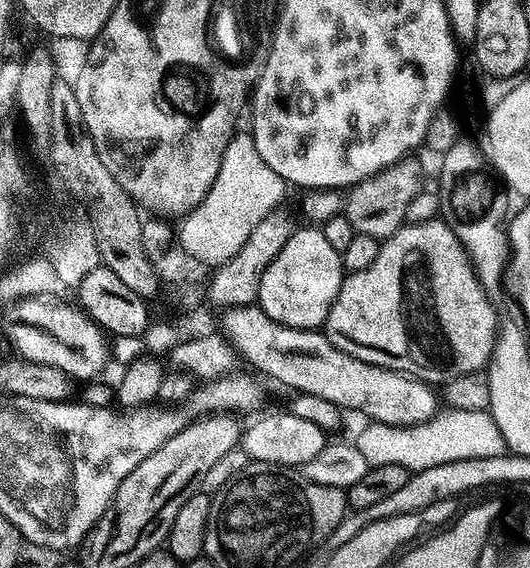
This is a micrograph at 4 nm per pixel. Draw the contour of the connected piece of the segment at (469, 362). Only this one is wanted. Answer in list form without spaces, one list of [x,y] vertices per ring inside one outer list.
[[[436,218],[425,222],[424,224],[407,224],[398,228],[393,235],[388,236],[386,240],[379,245],[377,258],[365,270],[352,272],[344,275],[343,285],[333,302],[333,306],[327,315],[327,321],[323,324],[322,331],[327,340],[337,350],[349,354],[354,360],[369,362],[373,366],[388,368],[394,372],[401,372],[404,376],[409,376],[417,380],[422,380],[432,386],[444,386],[451,380],[461,378],[471,373],[478,373],[486,369],[487,360],[491,357],[493,342],[495,341],[495,311],[483,294],[483,288],[475,278],[475,272],[471,268],[471,260],[468,259],[466,252],[463,251],[459,239],[453,234],[453,230],[442,219]]]

